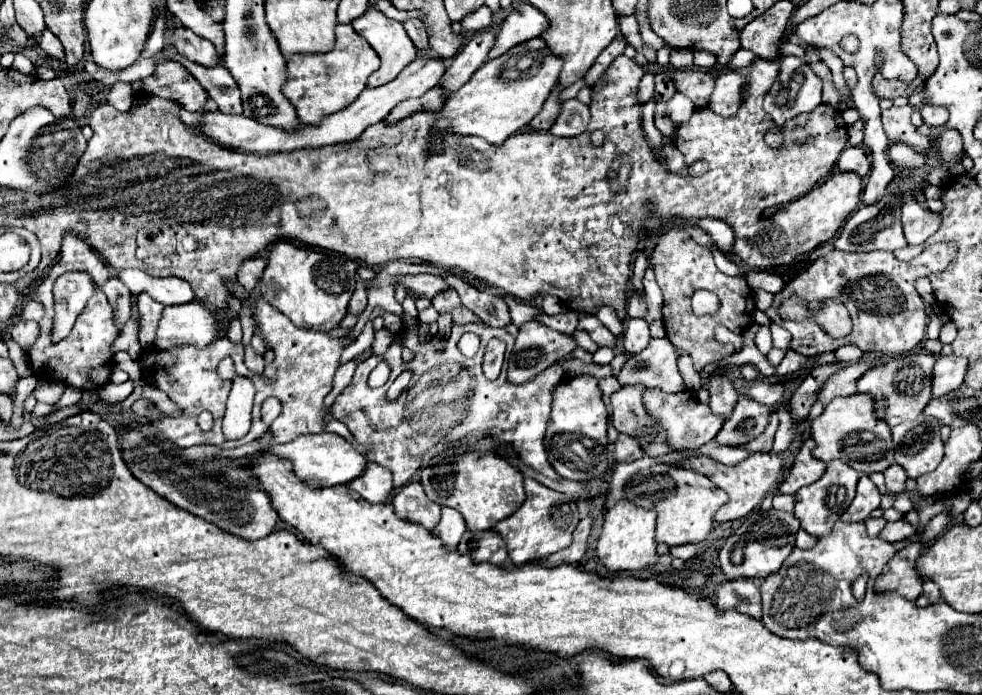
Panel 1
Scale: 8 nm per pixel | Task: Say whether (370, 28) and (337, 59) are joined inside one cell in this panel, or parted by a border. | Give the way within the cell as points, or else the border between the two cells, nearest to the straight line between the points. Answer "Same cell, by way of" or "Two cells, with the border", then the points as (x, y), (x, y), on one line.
Two cells, with the border (351, 24), (351, 27), (371, 45), (375, 53), (379, 55), (379, 59), (381, 59), (381, 67), (368, 78), (367, 86)

